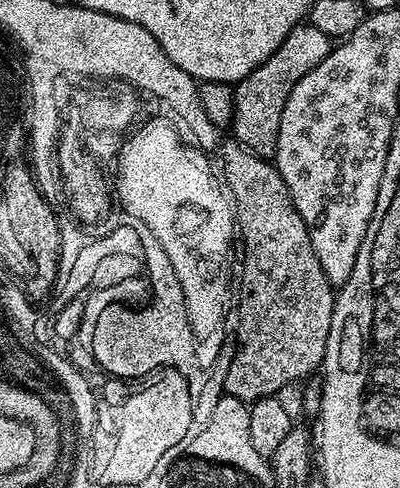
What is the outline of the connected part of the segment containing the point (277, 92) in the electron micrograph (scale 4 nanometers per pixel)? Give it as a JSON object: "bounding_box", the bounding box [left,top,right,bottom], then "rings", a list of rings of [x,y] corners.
{"bounding_box":[230,23,334,159],"rings":[[[301,23],[294,26],[290,35],[282,39],[282,47],[270,55],[250,75],[246,75],[234,85],[234,119],[230,126],[231,136],[239,145],[244,145],[251,153],[269,159],[276,156],[276,140],[278,127],[282,123],[282,107],[286,107],[286,99],[290,91],[326,55],[330,55],[334,48],[333,38],[322,35],[318,27]]]}

